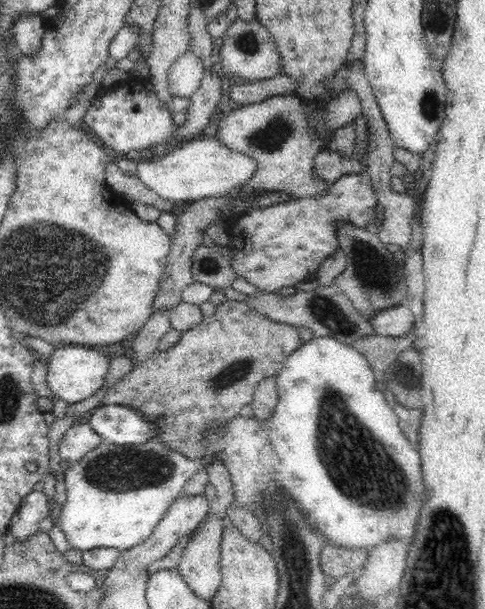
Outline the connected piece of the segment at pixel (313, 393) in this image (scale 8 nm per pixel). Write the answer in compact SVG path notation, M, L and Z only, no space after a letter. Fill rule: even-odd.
M227 300L216 307L212 317L203 318L195 329L182 334L178 343L169 351L164 353L157 351L144 363L137 365L122 379L119 379L102 398L102 405L107 405L107 407L98 407L89 424L104 443L121 446L154 440L174 451L179 451L188 459L208 457L212 464L220 462L228 470L232 494L234 494L232 504L236 508L244 508L244 510L253 512L256 507L260 507L267 516L268 508L277 508L286 502L296 502L298 510L302 510L306 514L306 524L310 524L310 528L316 530L324 538L324 543L332 544L337 549L366 551L368 554L386 540L400 540L409 547L412 537L415 536L414 531L425 502L425 483L418 449L412 447L409 439L405 436L403 429L399 426L398 415L388 405L383 392L378 390L377 383L378 380L368 360L353 347L340 343L332 337L314 337L309 343L303 343L299 337L299 331L294 326L261 317L256 311L251 311L245 303ZM270 376L276 376L277 391L277 405L271 417L266 422L260 423L256 418L241 419L239 413L245 405L251 404L258 383Z

